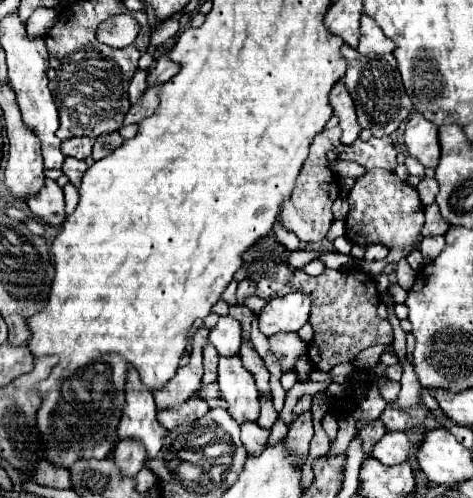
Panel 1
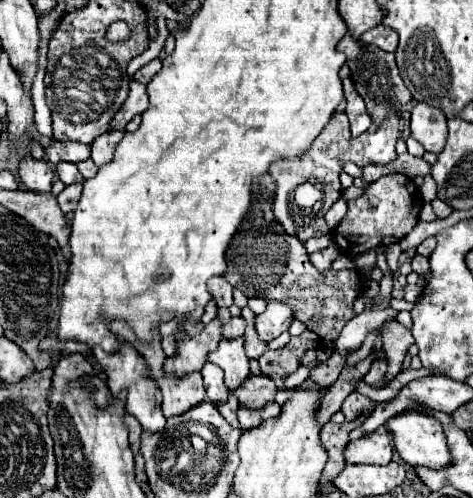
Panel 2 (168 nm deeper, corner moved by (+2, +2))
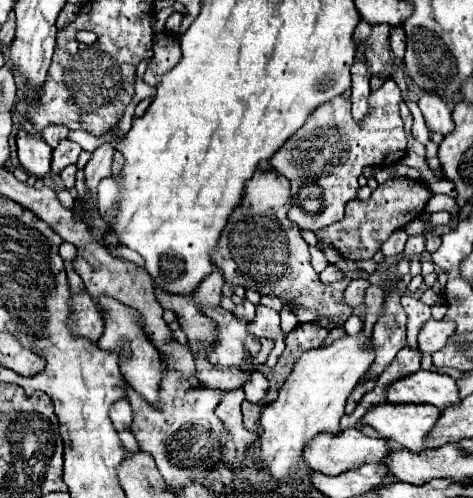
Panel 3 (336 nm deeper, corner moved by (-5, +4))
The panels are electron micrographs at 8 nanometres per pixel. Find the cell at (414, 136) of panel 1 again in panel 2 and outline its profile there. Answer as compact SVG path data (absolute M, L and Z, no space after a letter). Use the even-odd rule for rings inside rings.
M417 103L411 111L411 137L417 139L425 151L439 155L447 139L447 119L443 111Z

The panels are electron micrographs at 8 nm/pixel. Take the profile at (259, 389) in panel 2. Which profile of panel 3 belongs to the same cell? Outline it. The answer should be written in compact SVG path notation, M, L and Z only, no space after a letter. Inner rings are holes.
M198 351L194 359L196 359L196 377L210 387L220 387L230 391L230 389L244 387L244 383L250 377L250 373L244 373L238 367L216 367L208 363L204 351Z

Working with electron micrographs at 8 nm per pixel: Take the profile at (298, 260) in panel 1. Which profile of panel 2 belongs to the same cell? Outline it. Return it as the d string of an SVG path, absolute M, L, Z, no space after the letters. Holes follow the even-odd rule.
M331 245L331 247L327 247L327 249L321 249L321 251L311 253L309 259L311 259L311 263L313 263L319 271L327 271L327 269L331 269L331 263L333 263L339 255L341 255L341 251L339 251L335 245Z

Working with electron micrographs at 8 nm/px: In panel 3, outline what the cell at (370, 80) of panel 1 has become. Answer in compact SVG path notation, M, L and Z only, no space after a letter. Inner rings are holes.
M364 19L360 21L358 31L354 31L354 39L358 43L362 43L362 41L368 43L366 59L368 59L372 75L380 75L380 73L392 75L396 71L394 61L390 57L392 53L388 51L388 35L390 35L390 27L386 23L368 25L368 23L364 23Z

